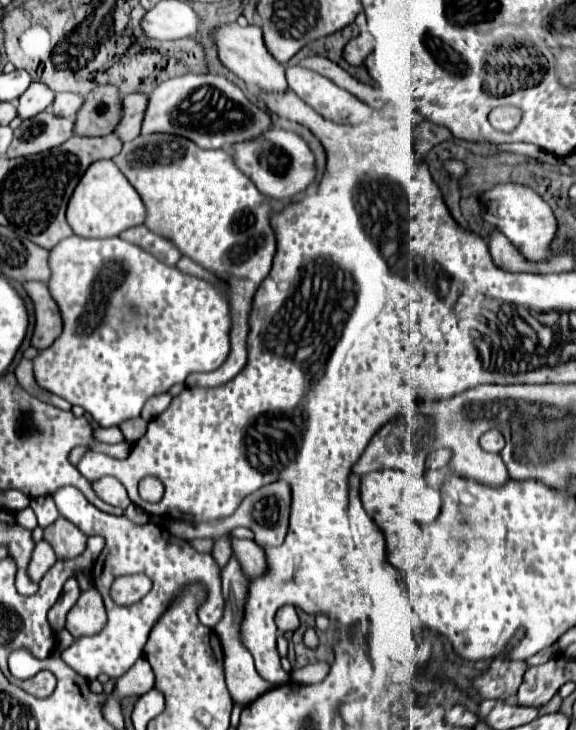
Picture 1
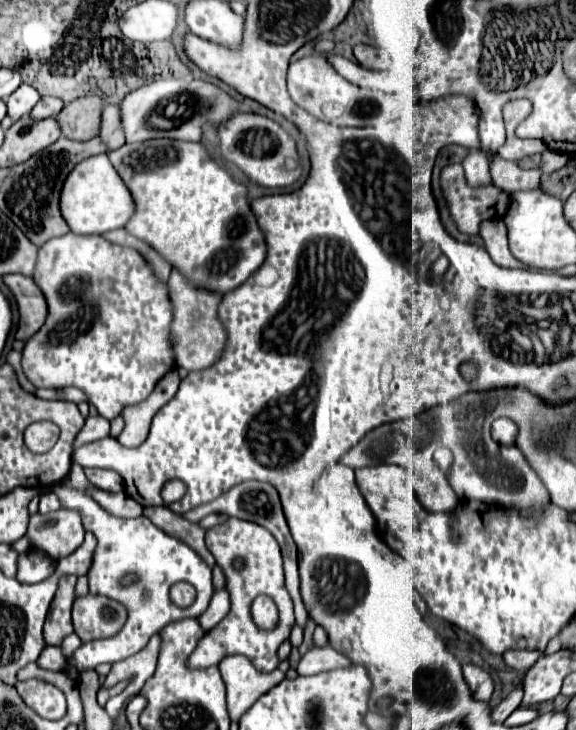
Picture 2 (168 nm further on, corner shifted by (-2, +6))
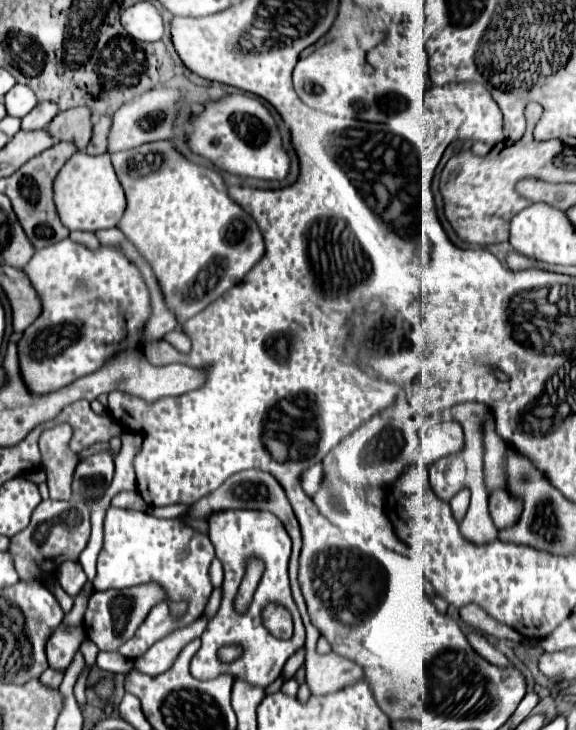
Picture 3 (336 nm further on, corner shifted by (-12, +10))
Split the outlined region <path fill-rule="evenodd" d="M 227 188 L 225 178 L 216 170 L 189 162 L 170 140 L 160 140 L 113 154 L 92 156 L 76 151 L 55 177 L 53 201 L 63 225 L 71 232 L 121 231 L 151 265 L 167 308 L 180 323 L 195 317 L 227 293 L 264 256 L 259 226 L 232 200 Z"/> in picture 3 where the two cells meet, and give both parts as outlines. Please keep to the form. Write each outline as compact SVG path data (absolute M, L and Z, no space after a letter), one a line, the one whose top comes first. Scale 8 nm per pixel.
M170 140L145 143L134 149L113 153L111 162L126 197L126 209L116 229L151 265L167 308L177 323L195 317L212 301L227 293L264 256L264 239L259 226L228 195L225 178L220 177L216 170L189 162Z
M76 151L66 161L63 169L55 177L53 201L63 221L63 225L72 231L91 231L116 229L126 209L126 197L118 176L114 172L111 154L88 155Z

